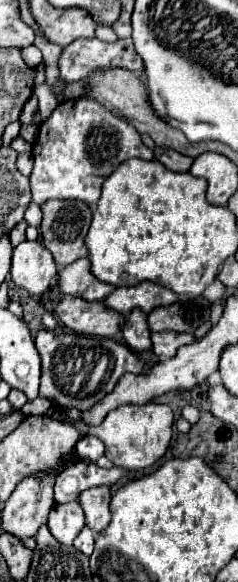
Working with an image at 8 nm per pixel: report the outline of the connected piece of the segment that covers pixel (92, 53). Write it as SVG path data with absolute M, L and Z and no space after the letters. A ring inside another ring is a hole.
M76 39L62 49L58 59L60 75L66 83L80 81L96 67L124 67L142 73L142 59L134 51L132 39L104 43L100 39Z

